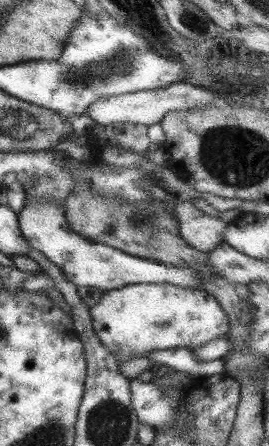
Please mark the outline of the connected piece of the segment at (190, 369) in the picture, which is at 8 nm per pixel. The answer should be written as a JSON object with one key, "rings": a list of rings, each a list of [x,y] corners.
{"rings":[[[184,348],[152,350],[151,352],[141,353],[141,356],[148,357],[155,366],[170,366],[175,371],[189,373],[192,381],[200,377],[224,374],[224,364],[221,359],[199,361],[193,352]]]}

